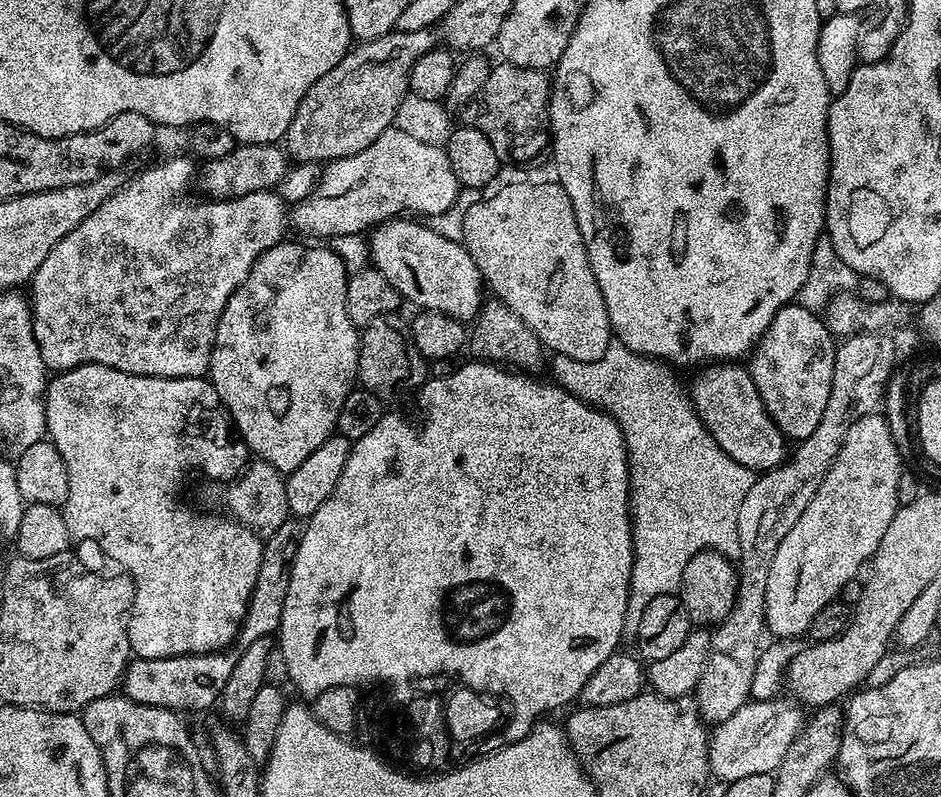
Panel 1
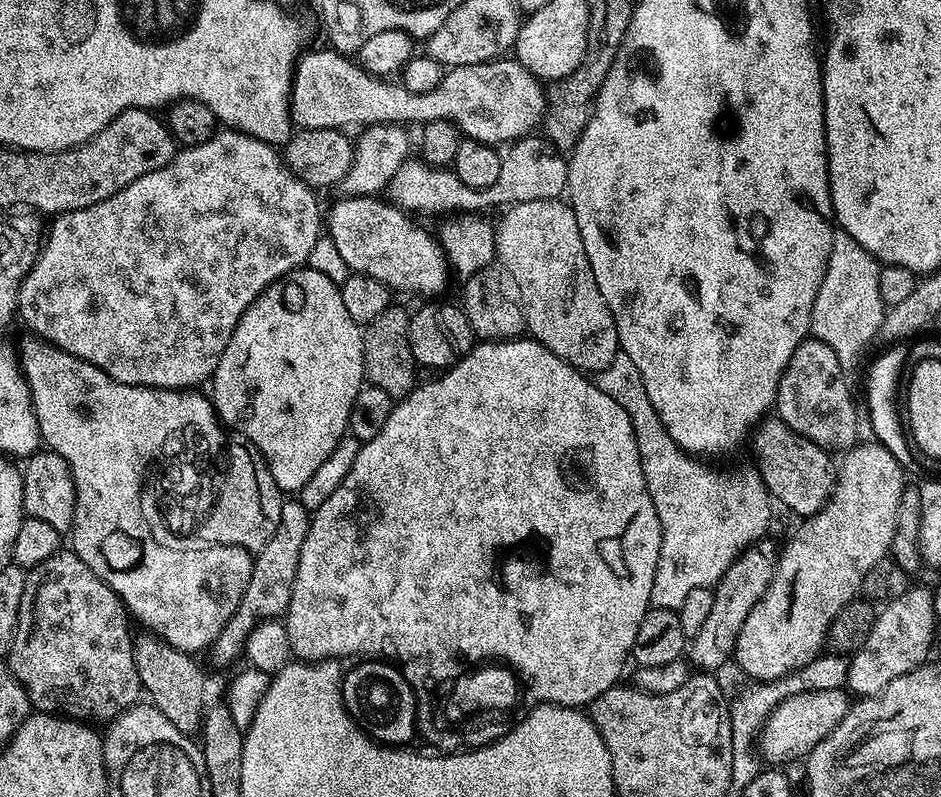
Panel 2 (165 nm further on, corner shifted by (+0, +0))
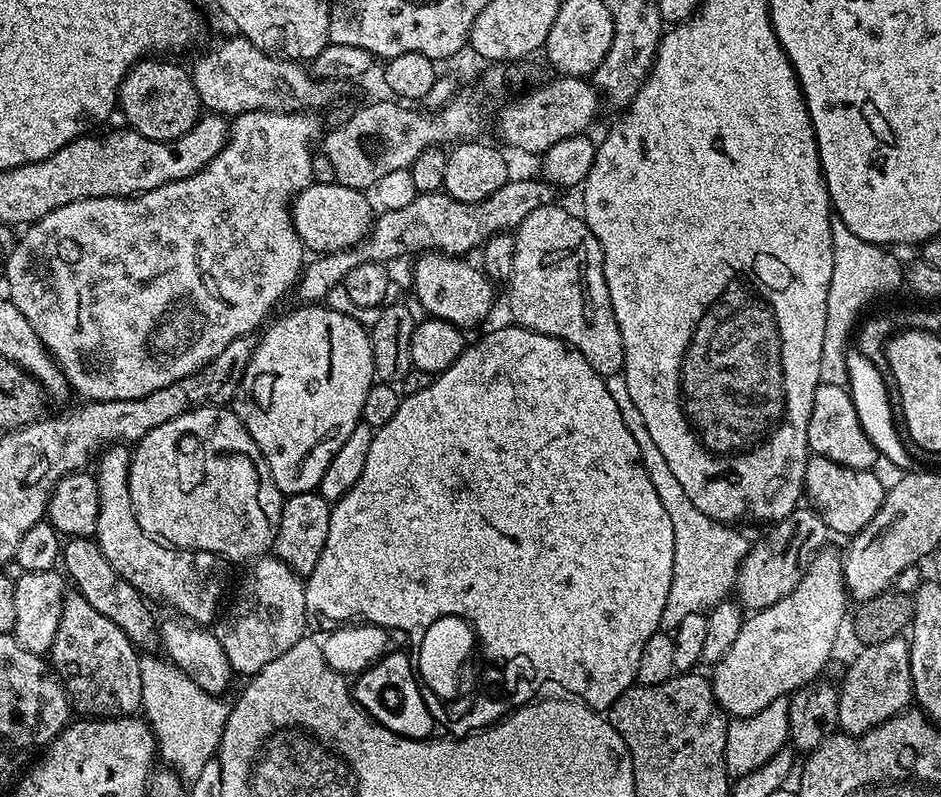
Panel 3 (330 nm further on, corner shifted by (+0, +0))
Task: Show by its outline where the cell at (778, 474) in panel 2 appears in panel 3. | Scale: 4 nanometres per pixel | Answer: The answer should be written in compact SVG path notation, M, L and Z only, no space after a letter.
M809 455L804 479L806 500L816 509L829 533L836 535L837 532L843 538L851 538L872 521L874 514L878 514L884 501L886 484L876 474L872 470L859 472L847 468L838 462L830 462L830 458Z

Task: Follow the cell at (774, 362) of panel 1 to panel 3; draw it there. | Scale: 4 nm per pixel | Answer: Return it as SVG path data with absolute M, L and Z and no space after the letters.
M820 383L818 390L814 390L814 410L810 410L808 427L808 450L811 455L830 458L830 462L838 462L859 472L877 467L877 450L858 420L858 412L848 388Z

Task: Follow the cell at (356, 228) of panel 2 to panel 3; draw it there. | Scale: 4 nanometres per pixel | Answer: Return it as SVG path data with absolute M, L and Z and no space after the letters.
M313 182L298 192L292 201L290 211L296 233L304 243L305 249L312 254L337 252L364 239L372 228L374 219L374 211L372 212L364 196L367 195L361 189L342 186L335 182Z

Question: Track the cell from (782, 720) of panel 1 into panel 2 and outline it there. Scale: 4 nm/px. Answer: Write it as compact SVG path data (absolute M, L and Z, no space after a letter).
M843 688L808 691L793 695L781 701L769 715L758 734L757 749L761 759L771 765L778 762L790 762L807 757L816 748L818 742L825 739L837 728L851 708L852 700Z

